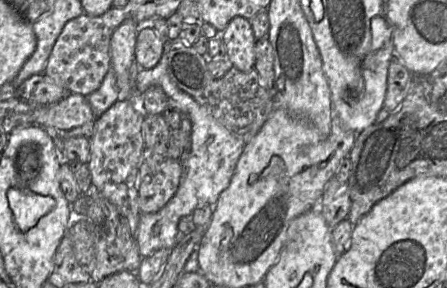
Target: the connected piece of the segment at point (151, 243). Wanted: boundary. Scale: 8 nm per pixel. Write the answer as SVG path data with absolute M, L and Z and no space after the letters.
M170 39L165 40L159 63L152 69L140 69L136 78L137 98L151 86L158 85L168 98L168 107L187 116L192 123L190 153L187 167L174 196L155 213L141 214L136 232L136 241L142 258L152 255L159 249L171 250L179 240L178 222L182 216L192 215L197 207L215 205L220 194L229 186L245 142L232 135L218 123L205 107L182 91L168 74L167 54Z

